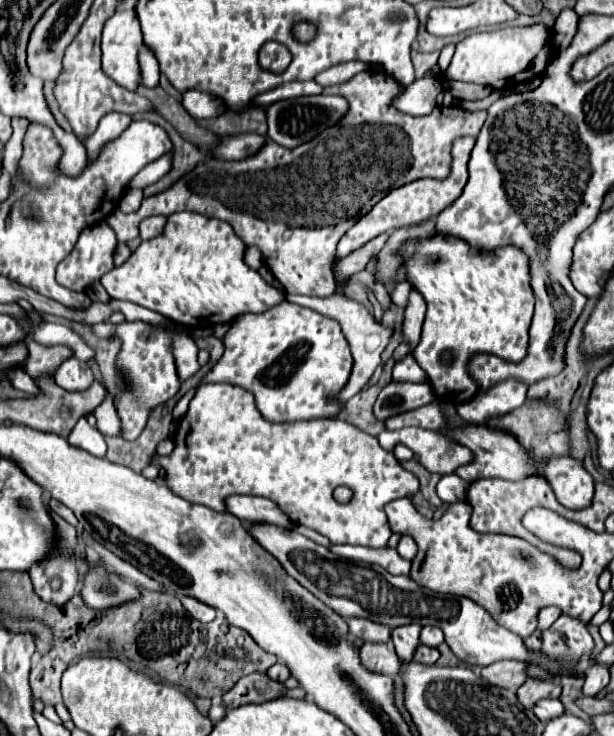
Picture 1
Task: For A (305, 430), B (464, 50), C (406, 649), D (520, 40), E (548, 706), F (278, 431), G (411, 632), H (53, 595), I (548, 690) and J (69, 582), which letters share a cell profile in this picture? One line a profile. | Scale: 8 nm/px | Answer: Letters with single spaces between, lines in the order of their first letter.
A F
B D
C G
E
H J
I

